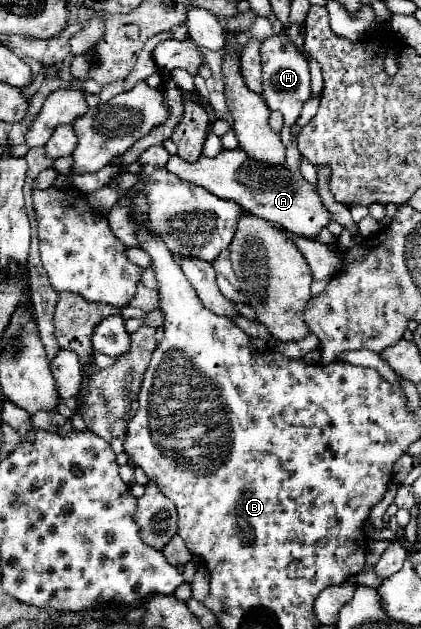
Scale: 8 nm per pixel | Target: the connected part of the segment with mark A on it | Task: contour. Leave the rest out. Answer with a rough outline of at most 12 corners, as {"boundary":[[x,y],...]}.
{"boundary":[[222,150],[166,169],[316,240],[334,216],[286,166]]}

